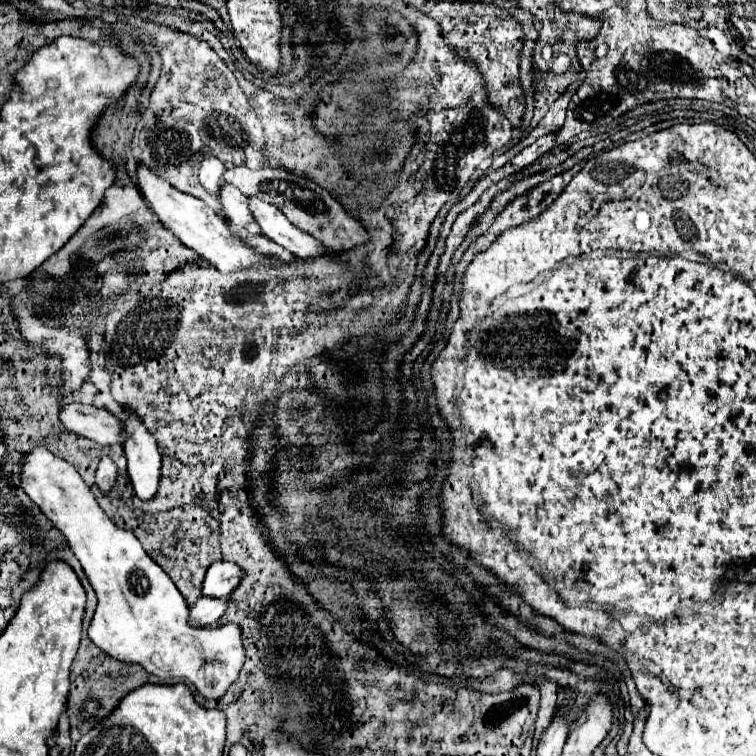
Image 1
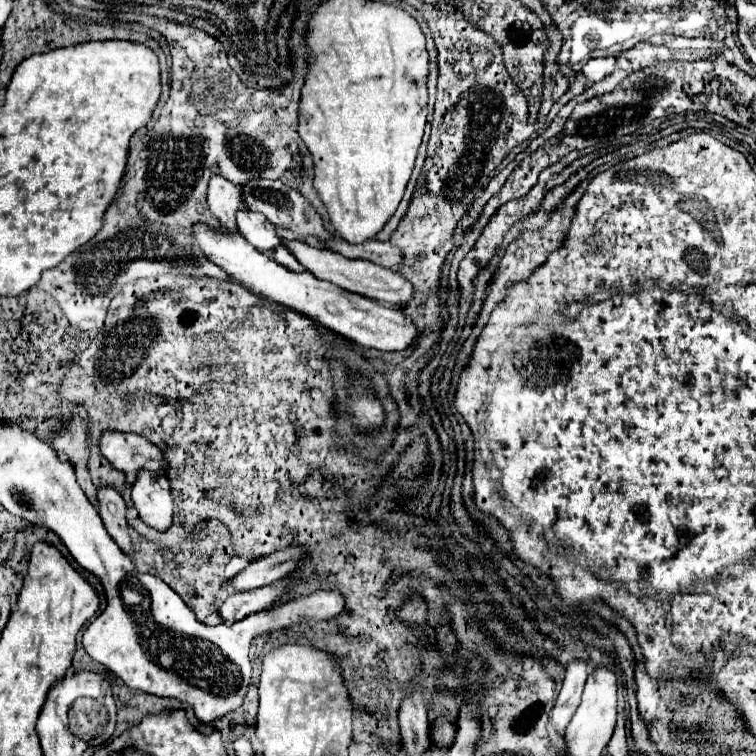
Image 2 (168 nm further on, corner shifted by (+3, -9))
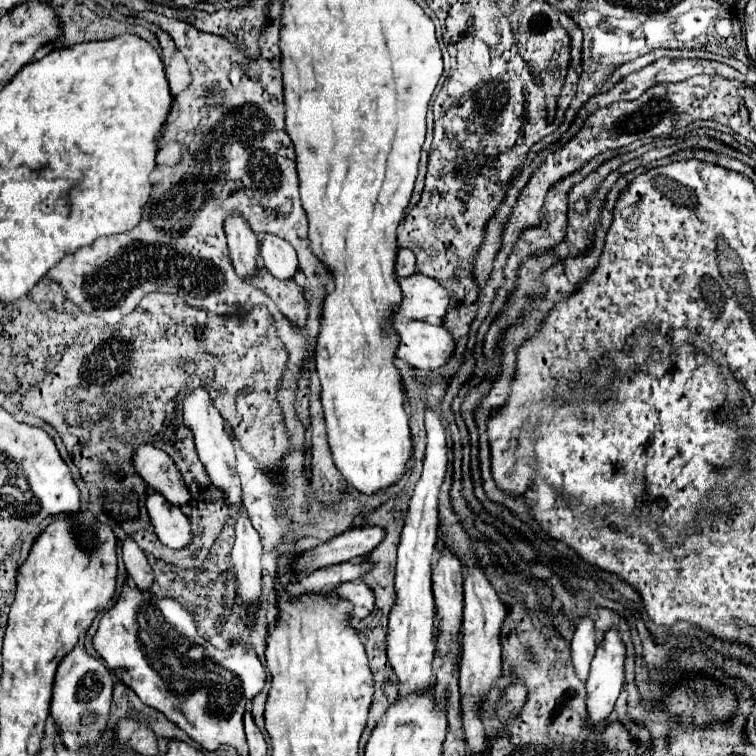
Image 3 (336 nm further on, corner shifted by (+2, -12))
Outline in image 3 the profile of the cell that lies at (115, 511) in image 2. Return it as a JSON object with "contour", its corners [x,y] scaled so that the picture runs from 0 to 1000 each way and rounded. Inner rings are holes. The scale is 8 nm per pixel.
{"contour":[[[171,709],[163,717],[163,743],[165,743],[173,770],[184,780],[197,780],[202,775],[202,767],[205,767],[202,751],[197,749],[197,741],[189,733],[189,728]]]}

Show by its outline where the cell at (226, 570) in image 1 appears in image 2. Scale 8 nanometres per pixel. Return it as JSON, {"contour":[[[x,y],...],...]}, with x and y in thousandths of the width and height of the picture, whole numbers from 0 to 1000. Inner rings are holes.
{"contour":[[[376,726],[357,737],[344,737],[333,742],[325,753],[320,753],[312,763],[302,766],[299,774],[307,782],[325,782],[341,779],[344,774],[362,774],[365,769],[376,766],[381,758],[392,753],[392,745],[402,726]]]}

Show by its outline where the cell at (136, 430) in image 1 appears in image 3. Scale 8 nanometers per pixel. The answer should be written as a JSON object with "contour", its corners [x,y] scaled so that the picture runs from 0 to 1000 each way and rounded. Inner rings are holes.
{"contour":[[[213,653],[194,656],[194,677],[208,712],[218,722],[239,728],[255,717],[255,701],[250,685],[239,677],[239,672],[224,667]]]}

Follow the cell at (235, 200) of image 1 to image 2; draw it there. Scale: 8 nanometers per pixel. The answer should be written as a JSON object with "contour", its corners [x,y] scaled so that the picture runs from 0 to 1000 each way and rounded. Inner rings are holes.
{"contour":[[[317,276],[317,282],[312,282],[312,295],[315,295],[315,306],[341,332],[357,332],[370,324],[362,298],[347,282]]]}

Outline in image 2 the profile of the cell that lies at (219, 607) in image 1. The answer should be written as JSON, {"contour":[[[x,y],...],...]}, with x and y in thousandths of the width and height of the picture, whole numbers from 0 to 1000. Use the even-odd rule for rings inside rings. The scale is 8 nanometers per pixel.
{"contour":[[[368,769],[365,774],[352,774],[344,779],[323,782],[323,784],[307,784],[296,800],[288,806],[291,816],[302,824],[317,821],[320,816],[328,816],[331,811],[341,811],[347,806],[357,806],[360,798],[370,790],[370,784],[378,782],[381,769]]]}

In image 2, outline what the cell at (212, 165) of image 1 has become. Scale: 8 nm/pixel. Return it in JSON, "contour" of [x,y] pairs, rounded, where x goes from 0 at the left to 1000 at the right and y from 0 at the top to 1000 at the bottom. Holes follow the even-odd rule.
{"contour":[[[283,231],[275,242],[275,274],[302,306],[310,306],[312,303],[310,282],[323,274],[317,247],[307,245],[302,237],[291,231]]]}

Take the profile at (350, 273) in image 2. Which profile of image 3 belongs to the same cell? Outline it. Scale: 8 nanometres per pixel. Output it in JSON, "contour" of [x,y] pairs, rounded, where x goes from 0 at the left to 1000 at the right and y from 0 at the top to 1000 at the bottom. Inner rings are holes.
{"contour":[[[546,362],[528,368],[533,384],[533,399],[525,407],[528,421],[538,423],[565,423],[570,429],[583,429],[594,407],[594,386],[573,368],[562,362]]]}

